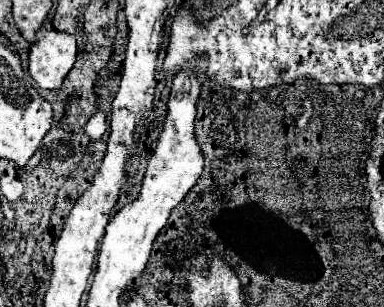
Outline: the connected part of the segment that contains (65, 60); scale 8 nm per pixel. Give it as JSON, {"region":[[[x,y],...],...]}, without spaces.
{"region":[[[40,29],[28,51],[28,71],[42,89],[58,89],[76,61],[76,39],[56,29]]]}

